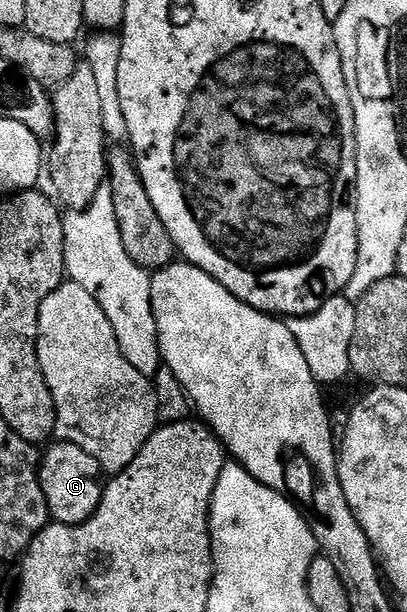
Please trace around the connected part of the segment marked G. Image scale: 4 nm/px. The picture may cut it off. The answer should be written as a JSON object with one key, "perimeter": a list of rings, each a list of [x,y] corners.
{"perimeter":[[[69,440],[55,443],[49,443],[38,460],[40,485],[42,494],[46,494],[48,515],[58,524],[84,524],[96,513],[104,497],[105,481],[100,480],[102,469],[94,457],[82,450],[82,446],[74,446]]]}

